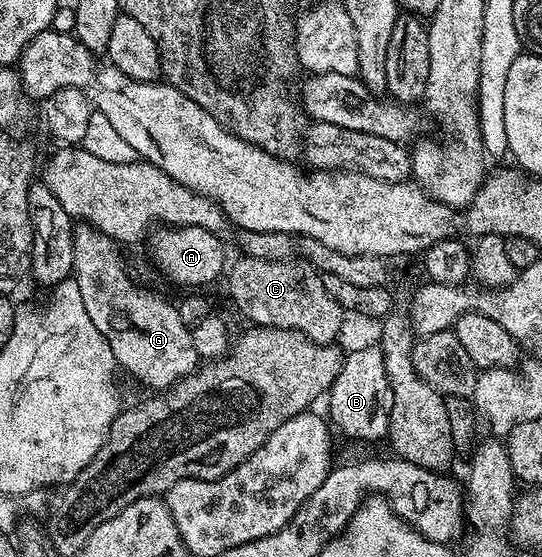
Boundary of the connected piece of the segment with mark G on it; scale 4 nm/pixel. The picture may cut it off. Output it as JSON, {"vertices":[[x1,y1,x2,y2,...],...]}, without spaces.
{"vertices":[[79,223,74,226,75,234,73,235,73,279,77,283,77,288,81,290,81,299,85,303,85,311,89,315,89,319,93,319,93,324,97,326,97,331,101,331,101,335,105,335,105,339,109,343,109,347,115,356,115,364,120,370,123,369,127,373,132,373,137,380,143,385,148,385,151,391,166,391,176,383,183,380,184,377,190,377,192,373,200,368,201,358,197,347,193,347,193,339,191,338,191,330,185,323,181,323,181,316,178,314,178,308,174,304,170,305,165,298,159,293,154,293,151,289,142,289,133,278,127,274,127,265,123,262,123,257,119,254,121,250,120,242,115,241,109,235,105,235,101,231,97,231,94,226]]}

